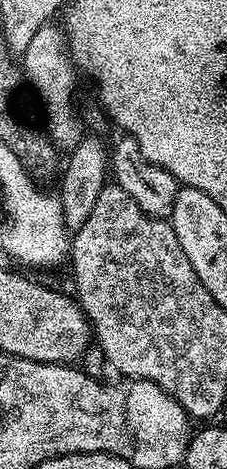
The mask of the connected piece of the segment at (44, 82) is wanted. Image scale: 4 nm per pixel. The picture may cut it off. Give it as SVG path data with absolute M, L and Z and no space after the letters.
M48 24L40 28L37 36L29 40L29 48L21 56L23 77L28 87L35 89L35 98L39 101L39 110L43 113L42 129L52 145L60 151L69 152L84 141L85 122L75 111L75 74L77 67L71 61L67 51L67 40L58 25Z

